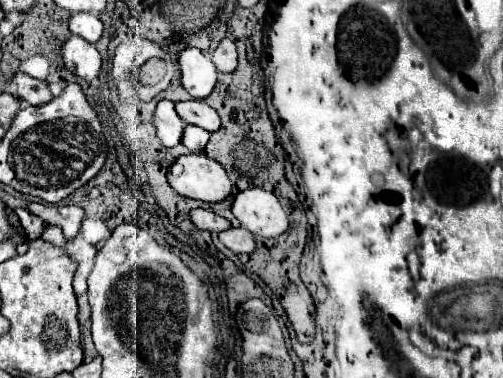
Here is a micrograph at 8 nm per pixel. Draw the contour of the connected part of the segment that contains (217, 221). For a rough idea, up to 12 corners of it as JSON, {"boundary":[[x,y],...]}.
{"boundary":[[192,209],[190,221],[204,231],[220,233],[230,221],[208,211]]}

